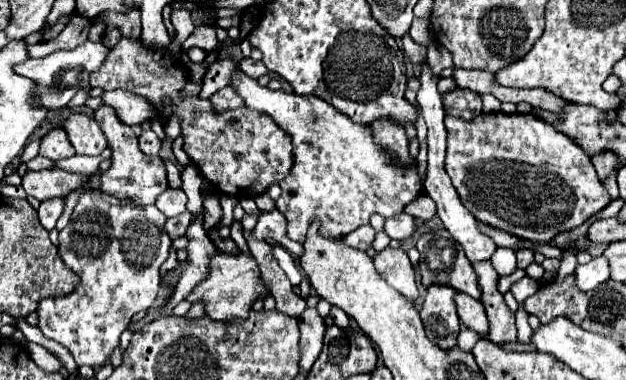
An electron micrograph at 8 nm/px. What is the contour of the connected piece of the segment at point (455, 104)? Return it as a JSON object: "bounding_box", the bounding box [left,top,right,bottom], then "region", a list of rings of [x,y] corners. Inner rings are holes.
{"bounding_box":[443,87,481,119],"region":[[[457,87],[443,97],[443,105],[447,115],[461,117],[461,119],[473,119],[481,115],[481,95],[473,93],[471,89]]]}

